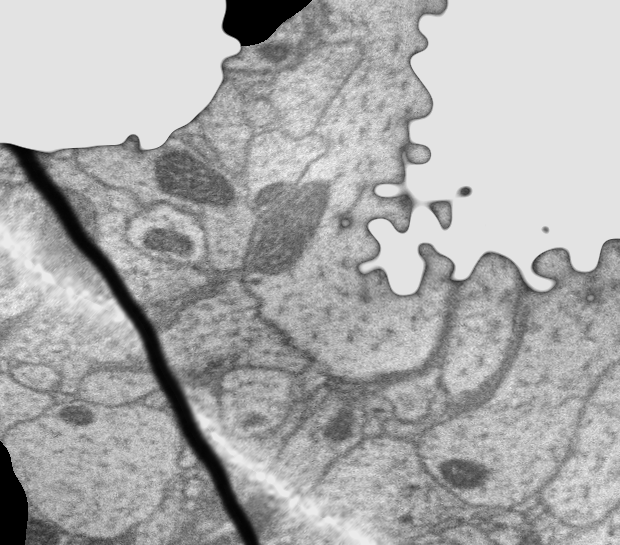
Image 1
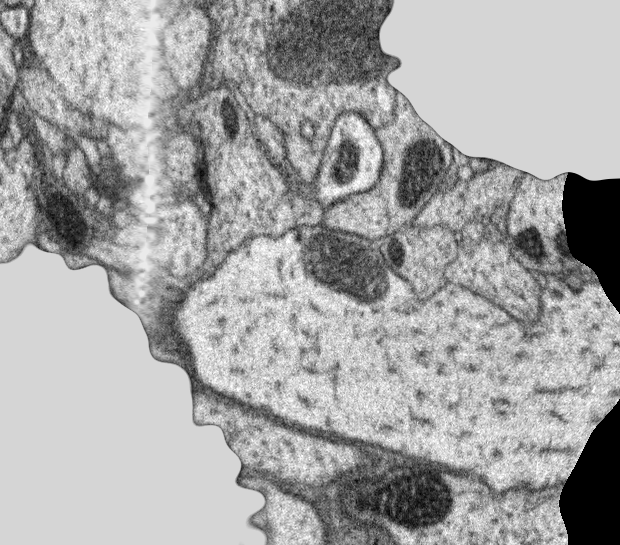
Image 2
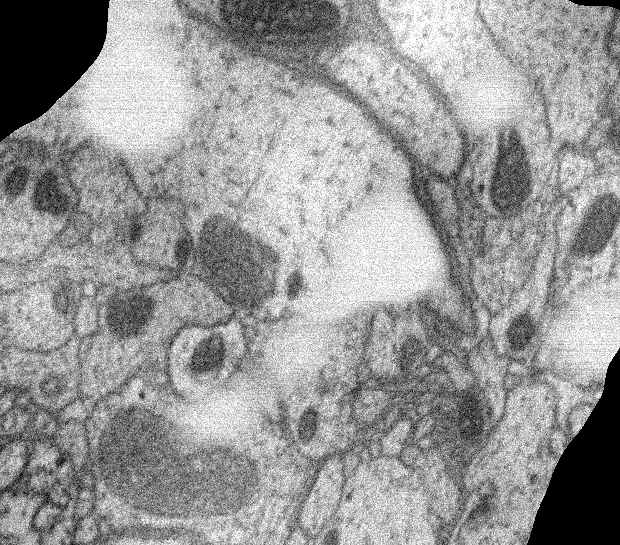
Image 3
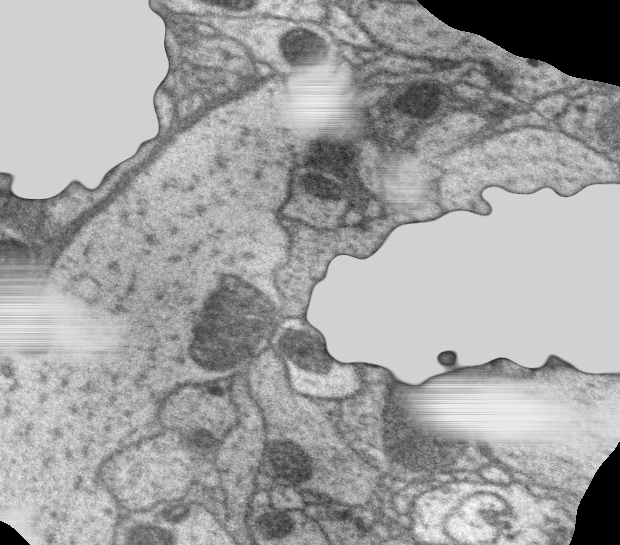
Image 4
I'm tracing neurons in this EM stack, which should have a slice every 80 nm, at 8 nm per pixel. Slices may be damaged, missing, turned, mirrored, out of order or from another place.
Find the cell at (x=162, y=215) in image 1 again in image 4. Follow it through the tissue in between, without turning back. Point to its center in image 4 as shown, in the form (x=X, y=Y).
(x=318, y=366)

